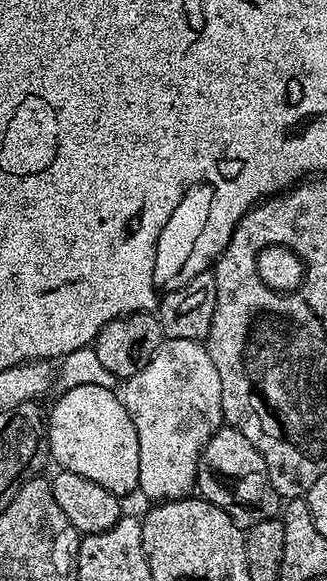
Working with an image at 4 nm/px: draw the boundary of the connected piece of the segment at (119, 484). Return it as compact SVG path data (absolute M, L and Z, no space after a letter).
M82 384L70 388L59 395L61 398L52 406L52 414L47 415L48 453L51 461L57 462L60 470L69 470L78 476L86 476L86 480L94 480L94 484L102 484L106 492L114 492L127 496L140 485L138 480L138 432L134 428L134 420L130 420L130 412L126 412L124 399L115 389L99 387L95 384Z

